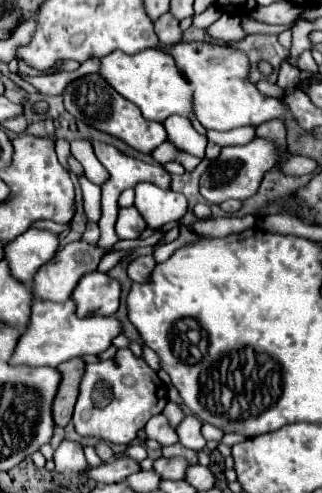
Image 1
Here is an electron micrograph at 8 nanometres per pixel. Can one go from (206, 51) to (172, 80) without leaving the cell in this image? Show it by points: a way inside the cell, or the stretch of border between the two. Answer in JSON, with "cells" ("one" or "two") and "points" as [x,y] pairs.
{"cells":"two","points":[[158,47],[161,52],[173,58],[176,69],[192,86],[192,111],[194,111],[196,119],[207,130]]}

